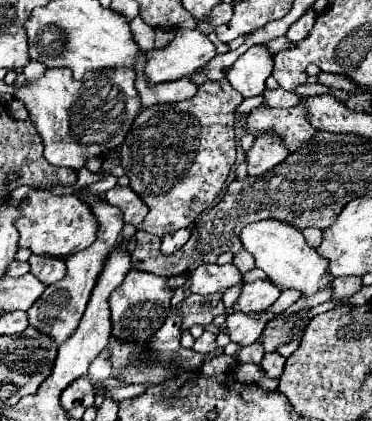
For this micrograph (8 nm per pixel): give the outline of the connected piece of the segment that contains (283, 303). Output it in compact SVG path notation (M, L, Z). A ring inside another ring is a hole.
M285 289L283 293L281 293L281 297L267 309L267 313L283 313L287 307L291 307L293 305L293 301L297 301L301 297L301 293L299 291L295 291L295 289Z

